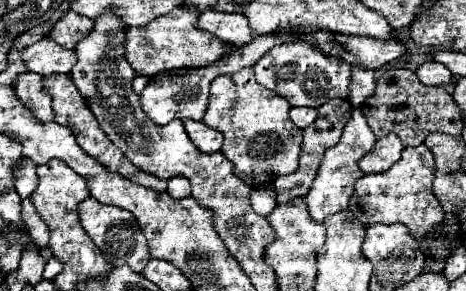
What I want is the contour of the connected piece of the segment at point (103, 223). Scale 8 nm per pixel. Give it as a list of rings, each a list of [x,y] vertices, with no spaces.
[[[87,198],[79,204],[79,220],[81,220],[81,226],[87,230],[89,238],[95,242],[95,246],[101,250],[101,254],[111,266],[127,264],[135,272],[141,272],[151,260],[143,232],[139,230],[135,216],[131,212],[119,210],[117,206],[103,206],[95,198]]]

